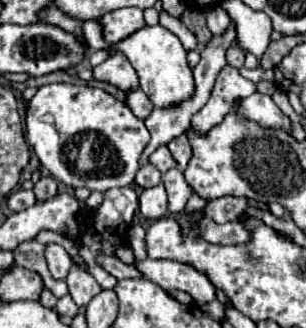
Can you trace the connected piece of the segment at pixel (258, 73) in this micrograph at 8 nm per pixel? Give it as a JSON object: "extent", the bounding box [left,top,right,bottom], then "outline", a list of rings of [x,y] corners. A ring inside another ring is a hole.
{"extent":[239,67,274,83],"outline":[[[242,67],[239,69],[240,74],[251,80],[254,83],[257,83],[258,81],[261,80],[267,80],[267,81],[274,81],[274,70],[270,69],[267,71],[264,71],[262,68],[257,67],[255,69],[247,69],[245,67]]]}

